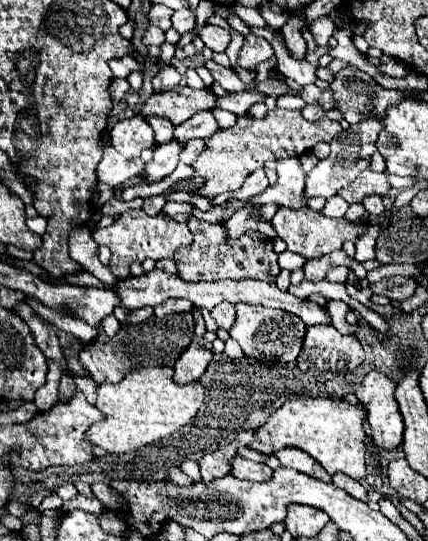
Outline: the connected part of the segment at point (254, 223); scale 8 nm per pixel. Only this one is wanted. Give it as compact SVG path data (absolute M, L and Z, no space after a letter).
M245 204L223 226L225 226L227 234L229 234L229 240L235 240L235 238L239 238L241 234L245 234L249 230L261 232L267 238L275 238L277 236L277 232L273 230L273 224L261 216L259 204Z

